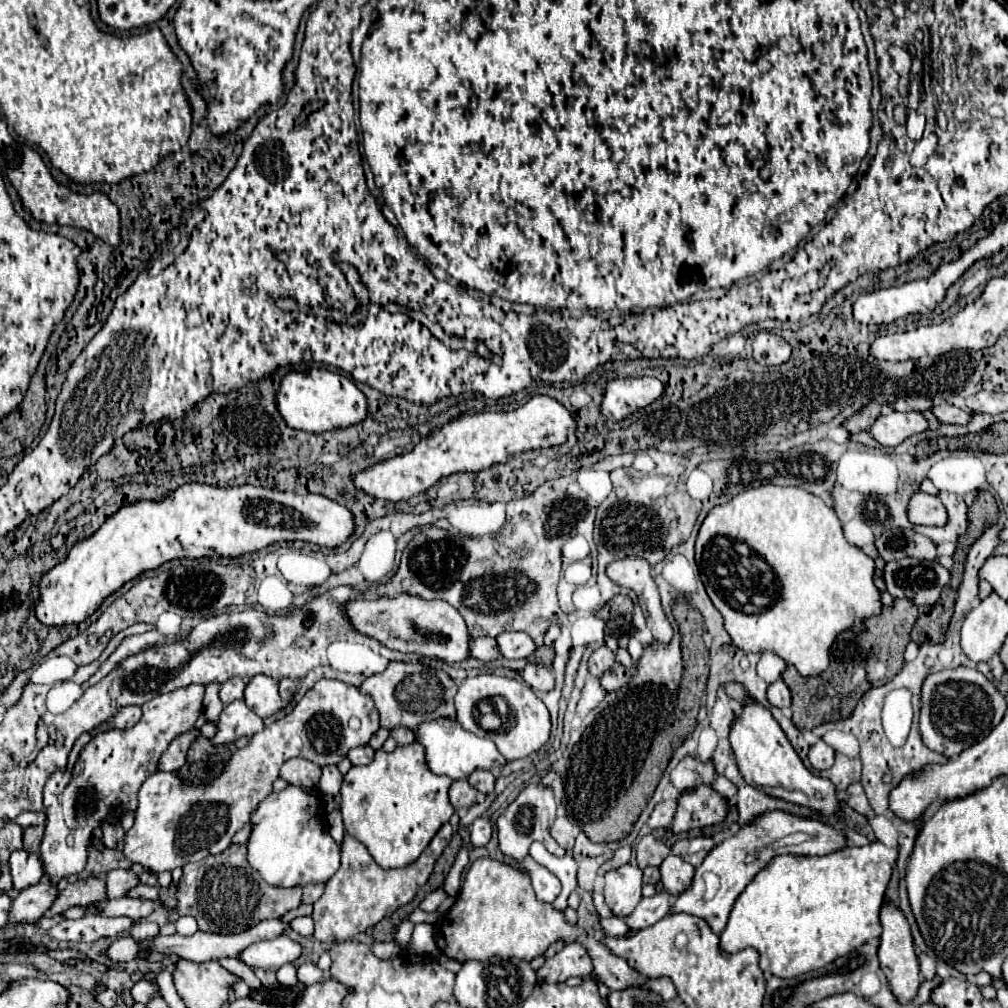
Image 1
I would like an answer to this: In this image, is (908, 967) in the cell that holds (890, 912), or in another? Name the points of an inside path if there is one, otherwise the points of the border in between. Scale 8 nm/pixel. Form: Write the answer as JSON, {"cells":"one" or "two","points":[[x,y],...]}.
{"cells":"one","points":[[894,942]]}

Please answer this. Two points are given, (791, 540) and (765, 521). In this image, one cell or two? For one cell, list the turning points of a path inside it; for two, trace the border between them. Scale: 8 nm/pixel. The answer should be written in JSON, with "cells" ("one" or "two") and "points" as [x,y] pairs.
{"cells":"one","points":[[777,534]]}

